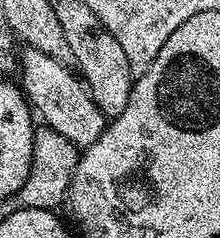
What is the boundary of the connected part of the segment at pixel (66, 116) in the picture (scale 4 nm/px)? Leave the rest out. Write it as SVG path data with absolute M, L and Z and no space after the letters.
M26 46L24 50L19 55L19 86L40 122L55 129L55 133L67 137L67 141L71 141L79 149L99 141L99 137L105 132L107 117L89 96L84 82L66 64L55 61L47 53L30 46Z

